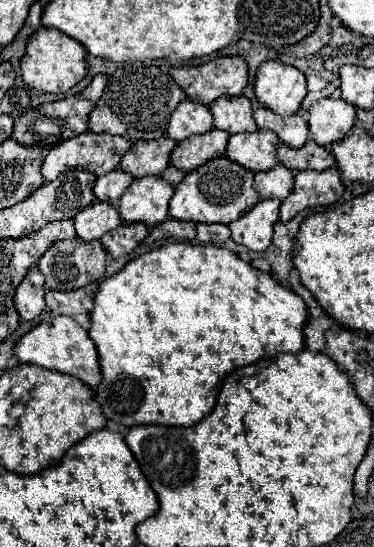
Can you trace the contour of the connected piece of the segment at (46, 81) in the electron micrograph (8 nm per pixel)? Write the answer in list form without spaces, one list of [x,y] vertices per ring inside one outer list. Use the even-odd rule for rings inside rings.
[[[42,27],[28,41],[26,55],[20,61],[22,79],[34,89],[64,95],[66,91],[70,91],[76,83],[80,83],[84,79],[84,75],[86,75],[86,55],[88,55],[86,49],[78,41],[74,41],[72,37],[68,37],[60,31]]]

